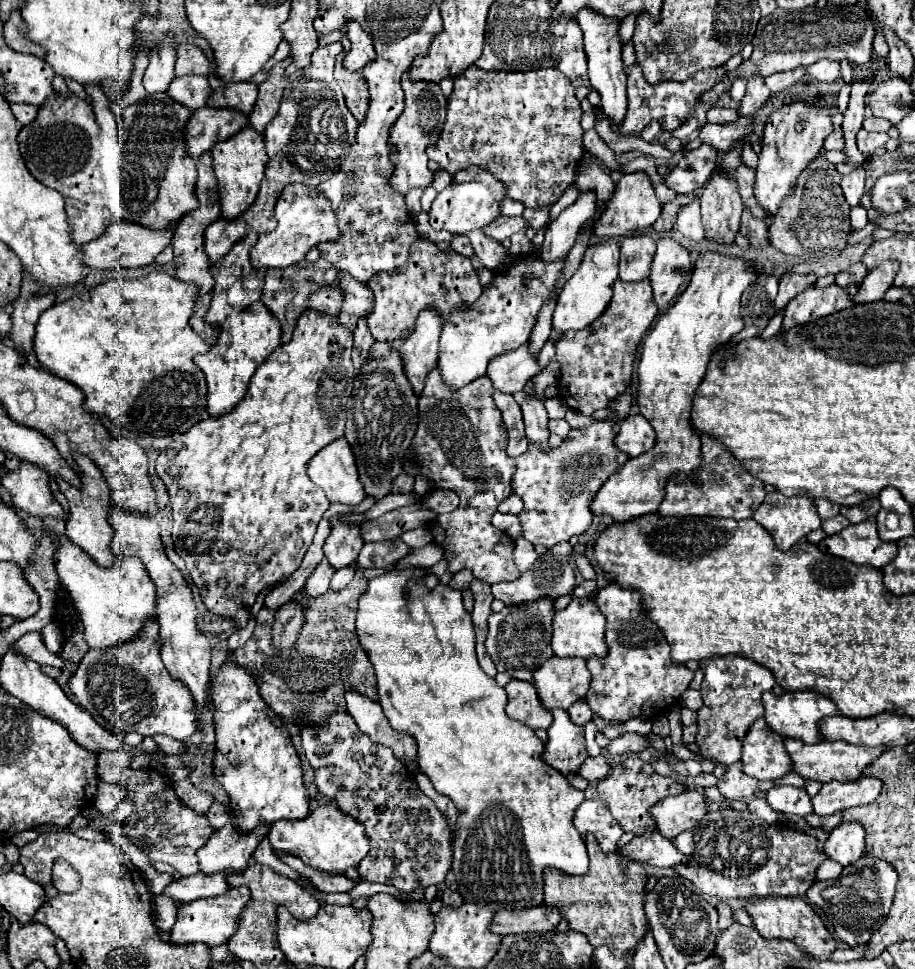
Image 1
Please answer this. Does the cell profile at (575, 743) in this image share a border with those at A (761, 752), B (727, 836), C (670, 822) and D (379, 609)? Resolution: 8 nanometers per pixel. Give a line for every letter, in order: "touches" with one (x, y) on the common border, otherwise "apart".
A: apart
B: apart
C: apart
D: touches (550, 765)

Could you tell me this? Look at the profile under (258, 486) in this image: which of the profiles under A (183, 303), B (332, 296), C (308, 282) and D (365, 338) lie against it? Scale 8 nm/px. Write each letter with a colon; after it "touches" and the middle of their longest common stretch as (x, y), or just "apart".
A: touches (195, 423)
B: touches (322, 311)
C: touches (291, 334)
D: touches (351, 352)

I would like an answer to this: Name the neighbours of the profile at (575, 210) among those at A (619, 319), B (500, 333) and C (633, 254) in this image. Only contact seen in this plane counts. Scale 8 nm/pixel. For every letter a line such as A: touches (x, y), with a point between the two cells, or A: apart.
A: apart
B: touches (551, 260)
C: apart

